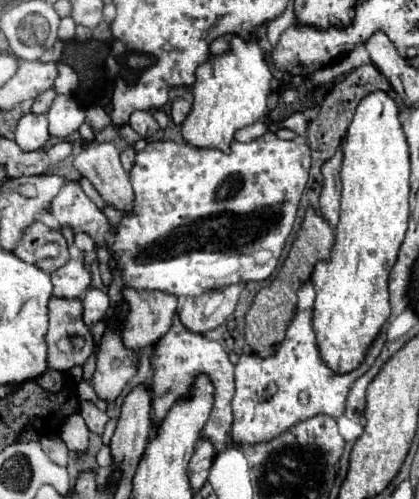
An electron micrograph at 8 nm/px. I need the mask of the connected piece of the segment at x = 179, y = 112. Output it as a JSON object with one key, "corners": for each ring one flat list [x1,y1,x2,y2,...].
{"corners":[[175,98,173,104,171,104,171,118,175,124,181,124,185,120,185,116,189,114,189,108,191,108,191,102,185,100,185,98]]}

